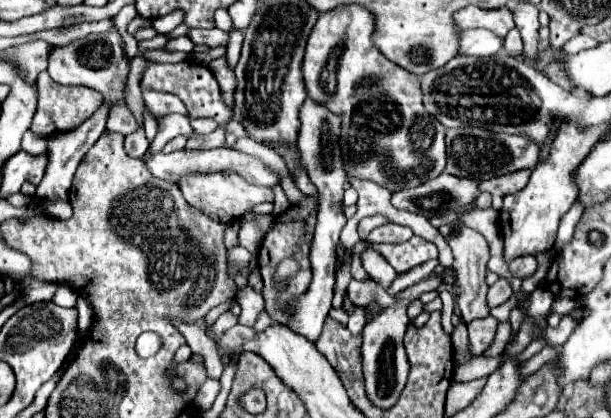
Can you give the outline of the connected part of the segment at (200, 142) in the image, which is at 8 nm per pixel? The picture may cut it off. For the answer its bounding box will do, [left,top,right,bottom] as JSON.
[187,126,225,148]

